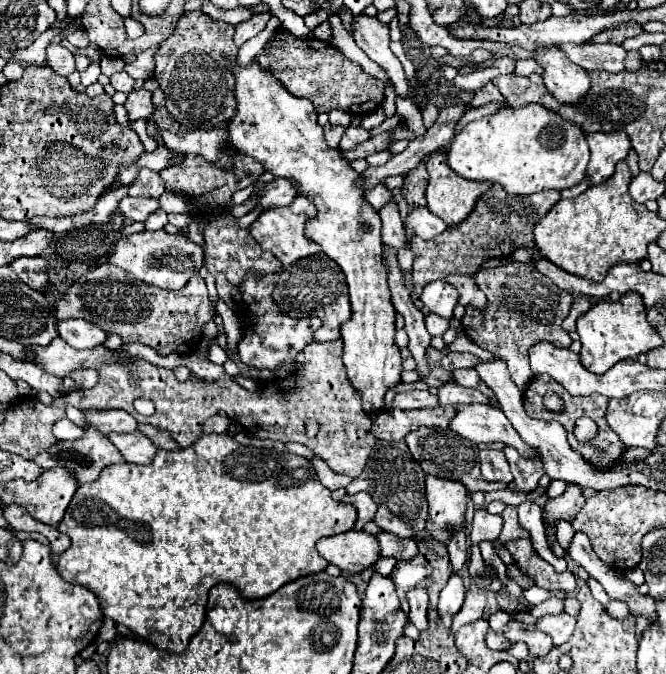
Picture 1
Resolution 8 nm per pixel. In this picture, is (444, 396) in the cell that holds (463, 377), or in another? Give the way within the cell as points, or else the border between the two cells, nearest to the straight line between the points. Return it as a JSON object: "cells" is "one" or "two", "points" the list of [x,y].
{"cells":"two","points":[[450,378],[454,382],[457,382],[460,386],[480,390],[480,392],[483,392],[487,396],[487,399],[490,399],[491,405]]}

